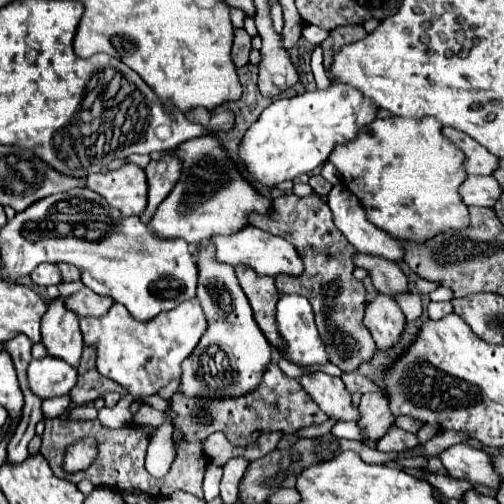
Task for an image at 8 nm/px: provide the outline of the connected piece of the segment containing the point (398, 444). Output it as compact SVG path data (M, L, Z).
M390 426L388 432L376 442L380 452L402 452L408 448L418 446L418 440L414 434L398 428L398 426Z

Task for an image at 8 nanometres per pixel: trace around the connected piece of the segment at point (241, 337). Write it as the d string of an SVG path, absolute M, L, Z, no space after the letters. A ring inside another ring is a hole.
M198 254L198 300L202 304L202 310L206 314L208 328L194 348L194 352L182 362L182 378L178 392L186 398L240 398L256 390L262 382L262 376L268 368L268 362L272 360L272 344L266 340L262 330L256 326L256 320L252 316L252 308L246 300L246 294L242 292L238 278L234 274L232 266L218 264L212 254ZM208 346L220 346L222 352L228 354L230 366L238 372L236 380L230 386L222 386L216 392L208 386L204 386L198 380L198 360L208 350Z

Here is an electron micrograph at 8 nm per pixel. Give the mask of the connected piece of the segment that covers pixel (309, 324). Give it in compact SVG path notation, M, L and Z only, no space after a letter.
M280 294L278 302L276 302L276 326L278 326L278 334L284 340L284 348L280 350L280 354L306 368L306 366L316 366L316 364L328 364L328 354L324 348L324 342L320 338L320 332L316 328L314 322L314 310L310 306L310 302L304 296L298 294Z

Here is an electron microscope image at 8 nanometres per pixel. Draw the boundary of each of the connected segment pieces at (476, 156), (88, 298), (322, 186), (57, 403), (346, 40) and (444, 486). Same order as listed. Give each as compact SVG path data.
M444 128L442 130L446 138L450 138L458 150L464 152L464 170L466 174L492 174L492 170L498 164L498 158L492 156L484 146L480 146L478 142L474 142L472 138L468 138L466 134L460 134L458 130L452 128Z
M82 288L82 290L78 290L76 294L64 298L64 302L66 302L66 306L68 306L70 310L74 310L80 318L84 318L84 316L100 318L100 316L104 316L104 314L110 310L110 306L114 304L112 298L100 296L100 294L92 292L92 290L88 290L88 288Z
M314 174L314 176L310 176L310 182L308 182L314 190L316 190L316 194L320 194L320 196L326 196L328 194L328 190L332 188L332 184L328 184L320 174Z
M64 394L60 398L48 398L44 400L44 418L56 418L66 414L70 408L70 396Z
M348 24L348 26L338 26L338 28L334 28L334 30L328 34L328 38L320 44L320 48L322 48L322 52L324 52L324 64L330 62L332 54L334 54L336 50L340 50L342 46L352 44L352 42L356 42L358 38L364 38L364 36L366 36L366 30L364 30L360 24Z
M422 468L422 472L427 477L428 482L437 488L440 493L447 499L461 500L464 493L473 488L465 480L452 478L451 476L435 475Z

